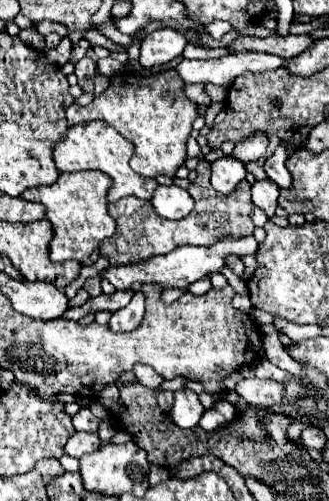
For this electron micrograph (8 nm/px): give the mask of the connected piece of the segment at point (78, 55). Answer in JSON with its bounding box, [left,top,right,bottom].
[69,39,91,65]

